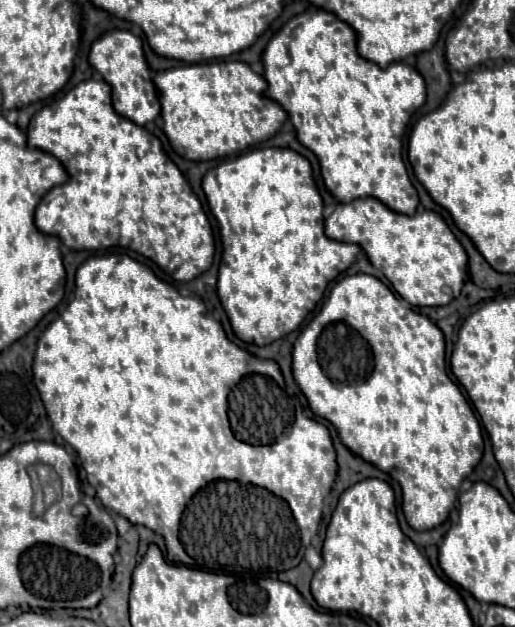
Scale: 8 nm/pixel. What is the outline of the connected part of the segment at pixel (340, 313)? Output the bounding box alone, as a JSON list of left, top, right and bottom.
[292,276,484,530]

